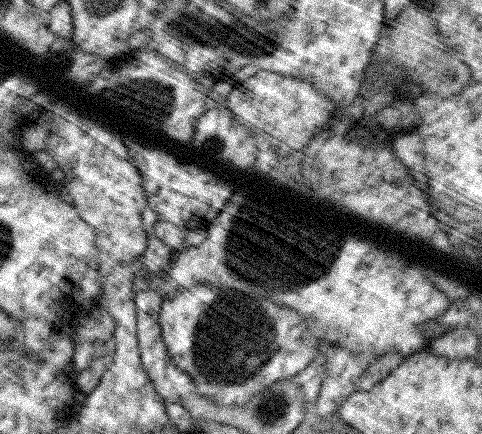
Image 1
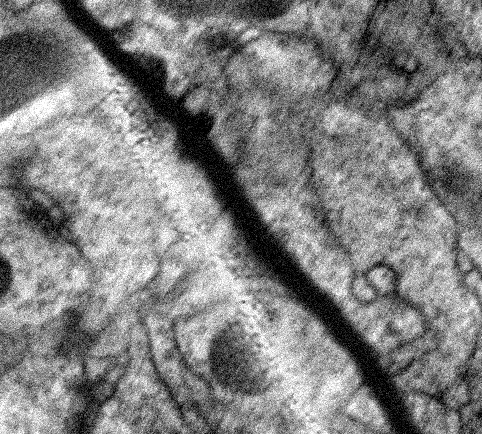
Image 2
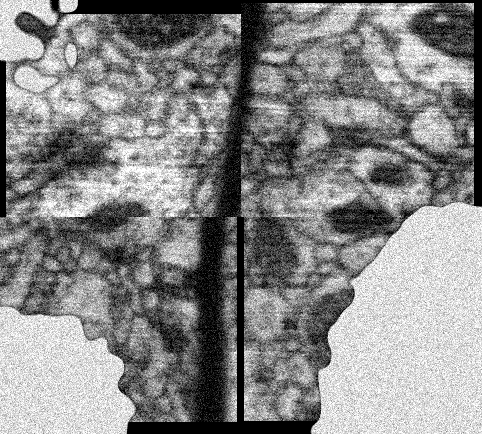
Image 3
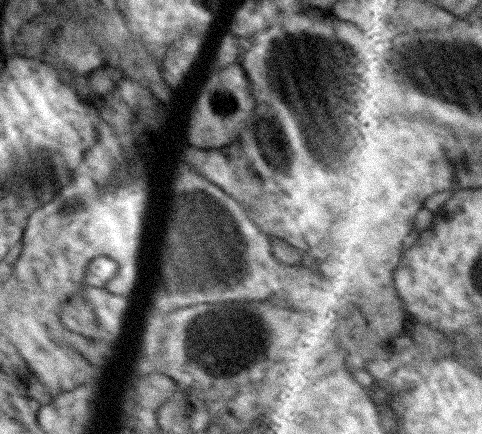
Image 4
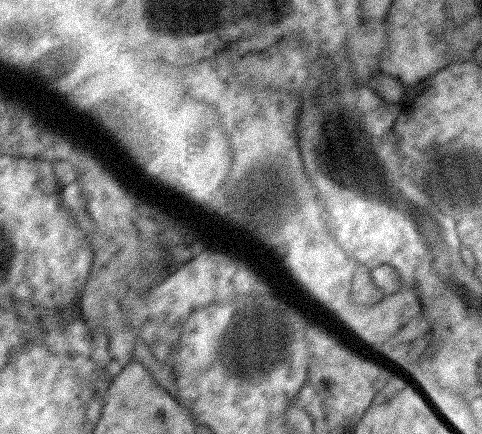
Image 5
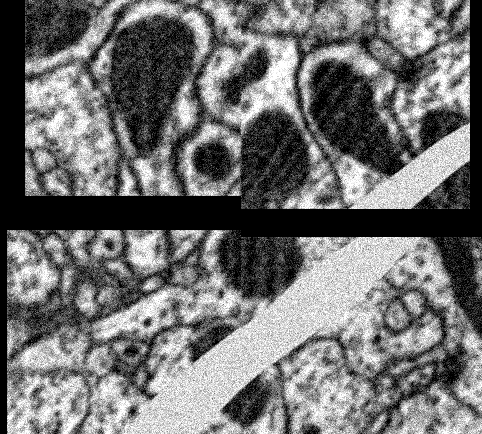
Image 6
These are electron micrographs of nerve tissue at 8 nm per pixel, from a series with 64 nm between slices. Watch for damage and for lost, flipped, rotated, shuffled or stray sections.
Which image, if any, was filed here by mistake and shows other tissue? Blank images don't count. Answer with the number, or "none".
3

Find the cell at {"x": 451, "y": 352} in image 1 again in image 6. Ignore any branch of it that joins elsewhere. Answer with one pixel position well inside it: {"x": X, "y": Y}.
{"x": 343, "y": 93}

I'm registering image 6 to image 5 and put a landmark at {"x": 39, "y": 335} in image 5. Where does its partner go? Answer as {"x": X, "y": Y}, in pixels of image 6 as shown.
{"x": 18, "y": 350}

